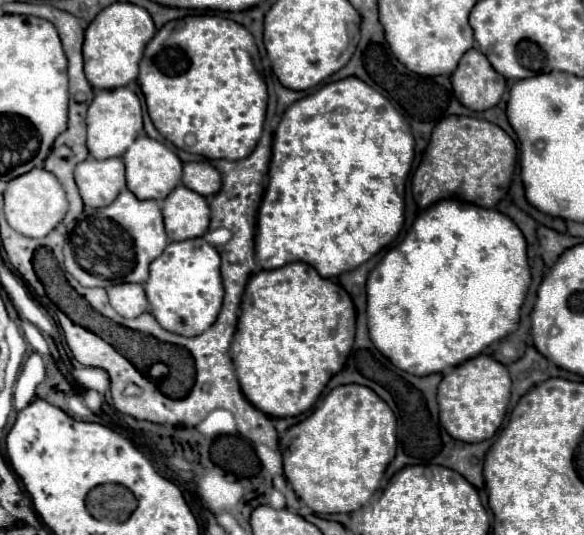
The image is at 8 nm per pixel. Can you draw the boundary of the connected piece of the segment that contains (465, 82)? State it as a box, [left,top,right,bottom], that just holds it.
[452,49,506,111]

